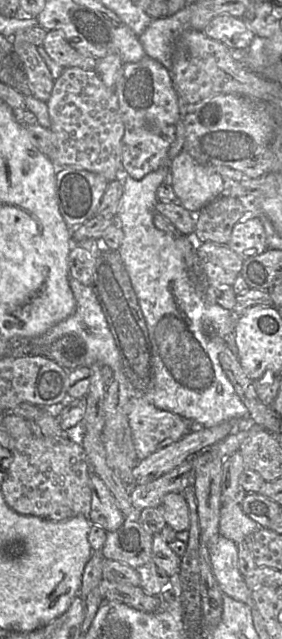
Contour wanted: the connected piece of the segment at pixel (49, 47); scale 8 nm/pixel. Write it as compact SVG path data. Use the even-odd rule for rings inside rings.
M62 30L47 31L42 45L50 58L63 68L79 67L83 70L96 68L97 60L74 49L66 40Z

